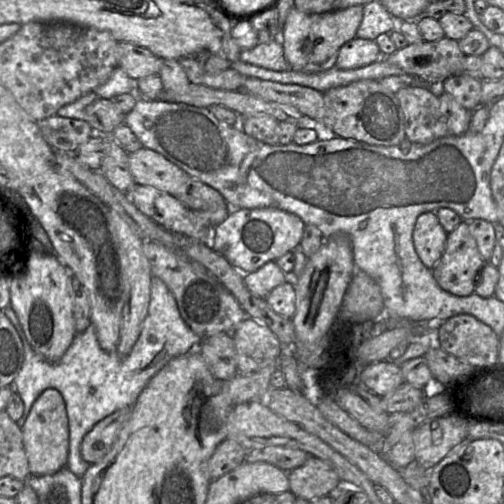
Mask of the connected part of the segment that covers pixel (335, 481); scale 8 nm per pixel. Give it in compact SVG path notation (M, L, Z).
M309 456L301 466L288 472L289 490L307 500L328 495L340 482L335 469L326 461Z

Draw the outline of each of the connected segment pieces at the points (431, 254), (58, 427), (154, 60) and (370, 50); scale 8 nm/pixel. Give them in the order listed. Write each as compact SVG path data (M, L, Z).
M436 212L420 214L413 230L413 244L417 255L429 269L440 260L448 233L440 224Z
M48 388L39 395L21 430L31 476L54 474L66 467L69 454L69 420L64 398L57 389Z
M119 42L118 67L136 82L149 75L158 75L161 59L146 48L128 42Z
M355 37L341 46L335 66L343 70L355 69L374 63L381 57L375 40Z

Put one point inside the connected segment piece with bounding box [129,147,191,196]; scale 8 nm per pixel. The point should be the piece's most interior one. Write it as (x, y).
(148, 167)

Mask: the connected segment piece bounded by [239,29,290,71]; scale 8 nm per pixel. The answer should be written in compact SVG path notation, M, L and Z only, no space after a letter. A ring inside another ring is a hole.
M268 29L260 30L260 42L251 49L242 50L239 60L248 64L253 64L275 71L286 71L290 69L284 57L283 47L280 42L280 38L272 36L271 32Z

